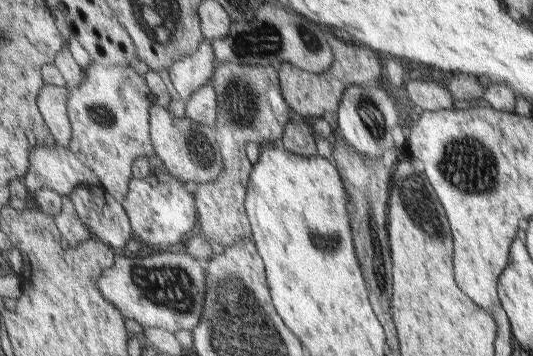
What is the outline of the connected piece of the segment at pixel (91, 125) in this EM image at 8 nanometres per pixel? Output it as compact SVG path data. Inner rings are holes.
M93 60L85 70L84 81L71 90L68 109L75 137L70 149L123 204L130 191L135 158L157 154L149 116L151 102L155 102L151 87L133 66L106 67Z

